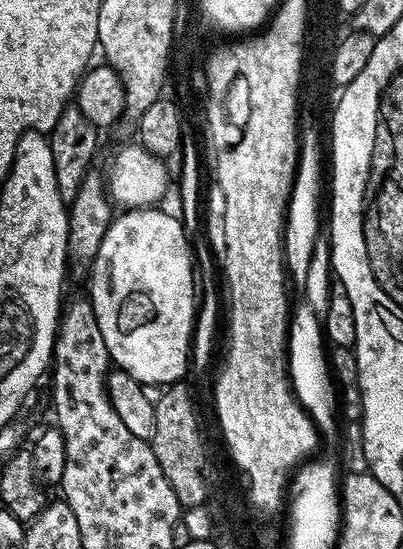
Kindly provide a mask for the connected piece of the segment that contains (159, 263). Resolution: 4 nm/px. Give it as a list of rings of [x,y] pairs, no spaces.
[[[152,206],[120,211],[112,219],[105,238],[101,238],[101,250],[97,250],[97,258],[89,265],[89,299],[95,311],[97,326],[101,326],[101,335],[105,338],[112,365],[129,373],[144,386],[170,386],[184,379],[197,315],[195,266],[191,247],[185,238],[183,221],[178,215],[170,216],[161,209]]]

